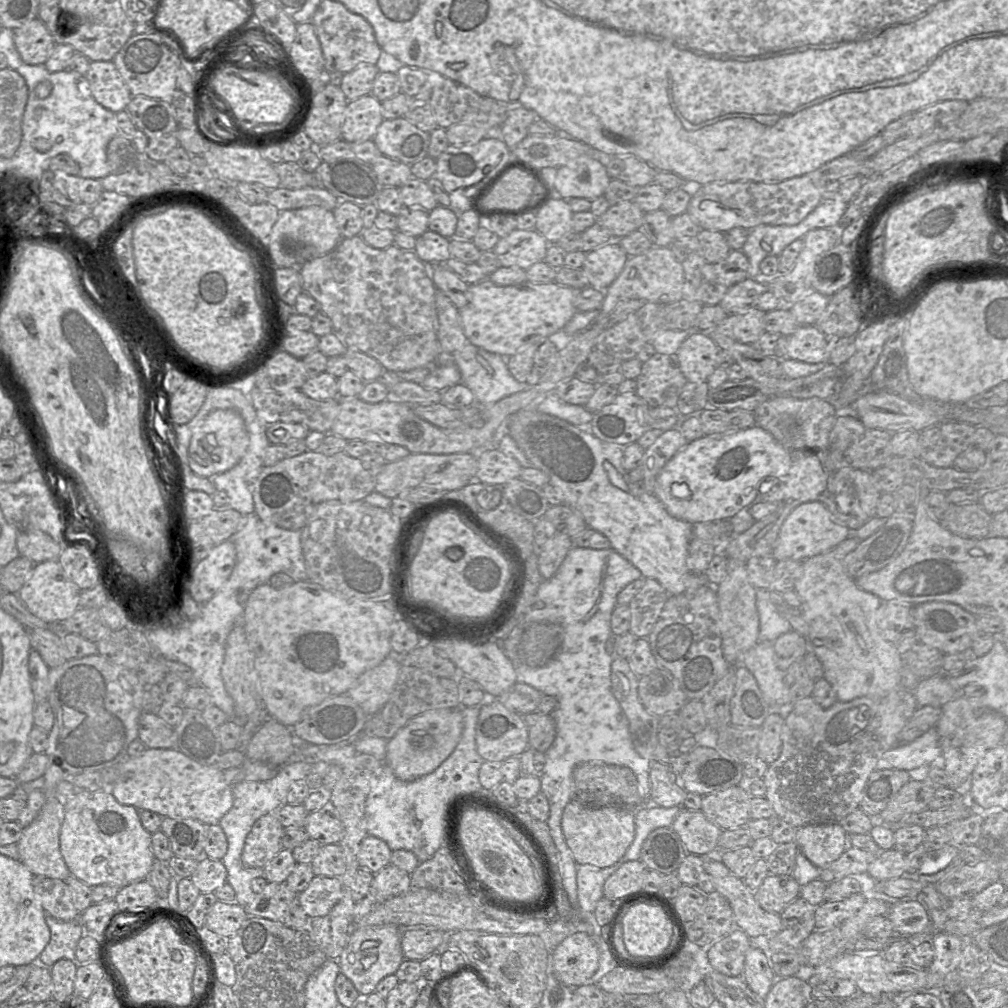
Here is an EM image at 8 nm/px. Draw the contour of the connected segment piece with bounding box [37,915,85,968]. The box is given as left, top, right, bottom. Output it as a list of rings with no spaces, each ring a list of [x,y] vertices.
[[[46,915],[46,923],[50,928],[51,937],[49,943],[40,954],[37,960],[38,963],[42,966],[50,968],[60,959],[68,959],[74,961],[77,943],[80,938],[85,934],[84,927],[80,922],[80,916],[78,920],[64,922],[56,920],[49,915]]]

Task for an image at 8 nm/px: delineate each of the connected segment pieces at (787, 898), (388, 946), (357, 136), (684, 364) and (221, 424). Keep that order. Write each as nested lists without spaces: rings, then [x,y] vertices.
[[[769,874],[754,895],[763,910],[780,915],[789,904],[800,897],[800,888],[793,876]]]
[[[394,925],[352,927],[350,941],[337,962],[340,973],[353,983],[361,998],[375,992],[378,983],[395,974],[404,961],[401,949],[402,929]]]
[[[371,93],[348,101],[342,127],[342,139],[348,142],[373,139],[383,119],[381,101]]]
[[[692,331],[676,353],[685,378],[690,382],[706,382],[718,366],[720,351],[709,333]]]
[[[214,410],[194,429],[188,446],[188,466],[200,477],[213,477],[234,467],[248,445],[249,436],[241,415],[234,410]]]

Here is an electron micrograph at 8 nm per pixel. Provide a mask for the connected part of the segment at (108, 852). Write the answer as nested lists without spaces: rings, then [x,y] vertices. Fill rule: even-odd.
[[[78,790],[65,807],[64,820],[60,829],[60,851],[70,874],[90,887],[109,885],[116,888],[145,880],[155,857],[151,849],[151,834],[142,826],[139,810],[120,804],[115,797],[104,790]]]

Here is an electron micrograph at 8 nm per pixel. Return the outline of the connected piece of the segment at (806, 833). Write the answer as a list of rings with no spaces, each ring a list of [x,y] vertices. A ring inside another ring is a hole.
[[[839,823],[811,824],[796,829],[794,842],[817,868],[837,860],[849,845],[849,834]]]

